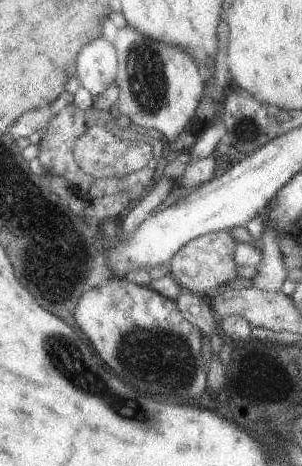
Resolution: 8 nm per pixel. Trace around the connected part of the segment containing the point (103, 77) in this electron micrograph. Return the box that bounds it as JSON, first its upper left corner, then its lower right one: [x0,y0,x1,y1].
[73,39,117,97]

